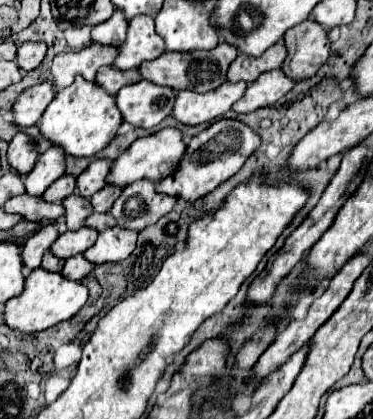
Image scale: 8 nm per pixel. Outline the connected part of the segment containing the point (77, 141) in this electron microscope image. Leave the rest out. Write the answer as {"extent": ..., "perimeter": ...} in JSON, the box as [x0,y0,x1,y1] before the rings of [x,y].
{"extent":[39,76,123,158],"perimeter":[[[77,76],[75,82],[69,88],[63,88],[47,106],[43,118],[39,120],[39,130],[47,140],[59,144],[69,156],[81,158],[95,156],[107,148],[121,124],[123,116],[115,106],[115,96],[107,94],[107,90],[101,86],[95,86],[95,82],[87,82],[85,78]]]}

